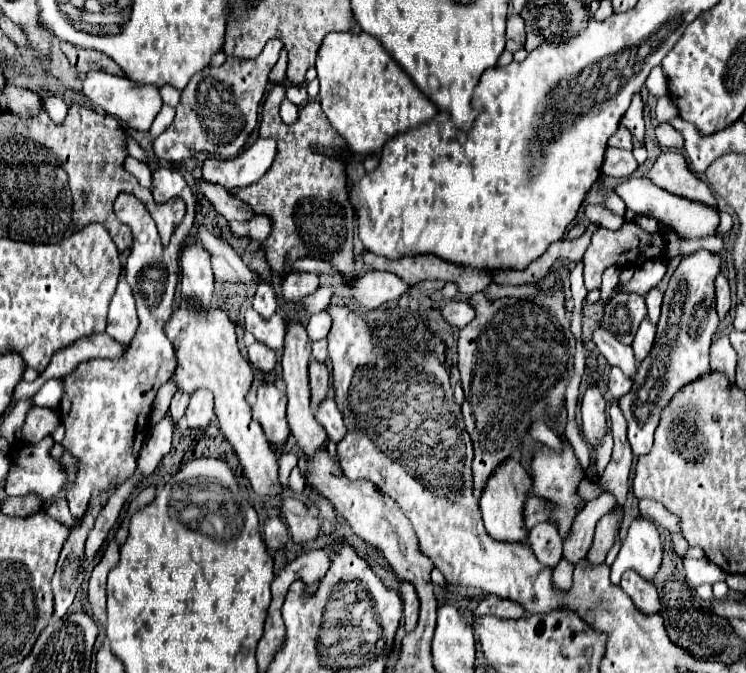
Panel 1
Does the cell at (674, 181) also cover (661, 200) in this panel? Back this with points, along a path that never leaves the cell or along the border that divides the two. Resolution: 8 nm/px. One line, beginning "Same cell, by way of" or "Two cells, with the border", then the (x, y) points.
Two cells, with the border (646, 177), (657, 187), (661, 187), (661, 189), (673, 195), (680, 195), (681, 197), (692, 199), (694, 202), (701, 202), (711, 207), (718, 207)

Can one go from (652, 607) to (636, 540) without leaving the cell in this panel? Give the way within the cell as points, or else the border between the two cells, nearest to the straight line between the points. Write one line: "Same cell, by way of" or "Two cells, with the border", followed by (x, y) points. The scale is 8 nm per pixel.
Two cells, with the border (620, 585), (623, 573), (625, 573), (625, 571), (628, 570), (636, 571), (641, 577), (643, 577), (643, 579), (652, 580)

